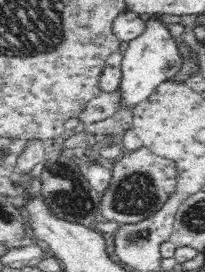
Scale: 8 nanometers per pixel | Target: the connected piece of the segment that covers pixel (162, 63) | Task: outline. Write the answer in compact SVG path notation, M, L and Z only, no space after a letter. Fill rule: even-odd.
M152 17L146 21L143 33L129 40L128 47L119 64L122 76L120 76L118 88L114 90L120 97L118 110L124 108L132 112L137 104L146 100L156 90L157 86L160 86L168 78L172 78L180 70L178 46L172 39L166 25L158 21L156 17Z

